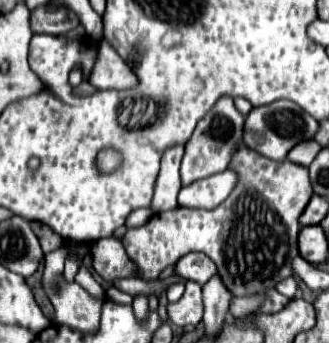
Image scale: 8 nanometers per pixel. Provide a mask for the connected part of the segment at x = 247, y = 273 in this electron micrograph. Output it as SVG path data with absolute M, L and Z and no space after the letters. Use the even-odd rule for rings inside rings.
M239 145L237 151L231 157L229 169L239 173L237 185L233 187L233 193L215 209L185 209L177 207L173 211L155 213L145 225L137 229L127 229L123 235L123 245L131 261L137 263L139 275L143 279L157 279L159 273L167 267L177 263L181 257L191 252L205 253L211 257L217 265L217 273L221 275L227 289L237 295L255 295L257 291L271 289L279 283L279 279L285 279L291 275L291 261L299 255L297 251L297 235L301 231L299 215L309 203L313 189L309 183L309 171L301 165L293 165L293 161L269 161L267 157L257 155L257 151L251 151L245 145ZM173 215L181 215L181 229L173 229Z

